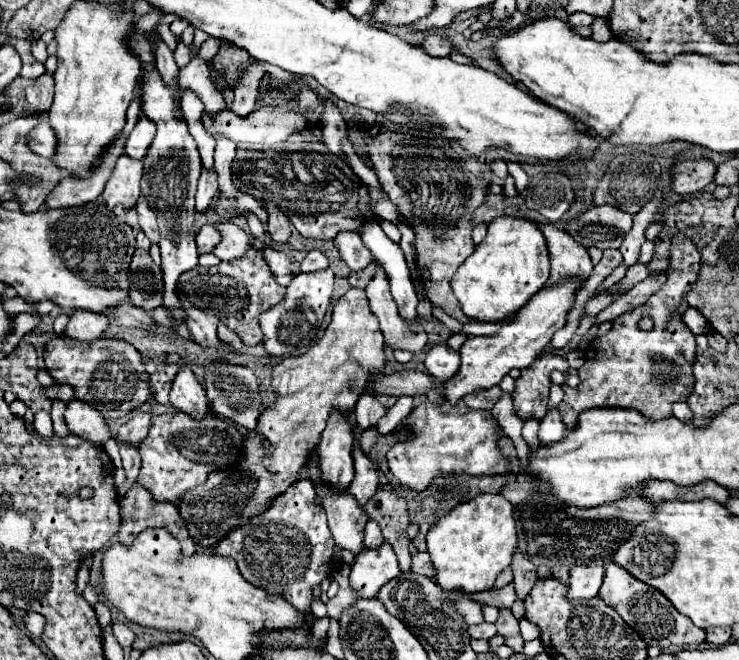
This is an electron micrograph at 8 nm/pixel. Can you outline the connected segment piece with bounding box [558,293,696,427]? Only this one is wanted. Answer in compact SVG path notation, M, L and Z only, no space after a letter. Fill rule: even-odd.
M656 293L628 315L614 319L612 329L596 337L584 351L586 365L578 369L578 387L562 385L564 399L558 405L562 421L574 427L578 415L590 407L634 407L650 415L650 419L664 419L664 415L672 413L672 403L686 401L694 391L692 365L696 359L696 339L684 321L678 319L682 307L682 299ZM642 317L652 319L654 327L650 331L638 327Z

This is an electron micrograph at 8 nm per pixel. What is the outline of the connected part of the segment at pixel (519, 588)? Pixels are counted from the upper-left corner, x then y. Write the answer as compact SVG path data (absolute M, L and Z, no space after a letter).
M516 551L512 571L514 571L514 587L518 593L518 599L526 599L526 595L530 593L530 589L538 581L536 567L520 551Z

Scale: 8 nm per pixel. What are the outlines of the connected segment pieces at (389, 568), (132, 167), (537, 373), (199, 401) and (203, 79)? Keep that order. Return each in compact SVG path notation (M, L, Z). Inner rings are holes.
M388 543L378 549L364 549L358 553L350 571L350 587L358 599L374 599L382 585L400 575L396 555Z
M120 155L116 169L106 183L106 189L96 201L106 203L110 209L116 205L132 207L140 195L140 179L142 179L144 163L138 159L132 159L130 155Z
M546 353L536 357L530 367L522 369L522 375L520 379L516 379L516 389L514 389L514 409L518 417L542 419L542 415L546 415L550 373L554 369L568 373L570 365L564 357L556 353Z
M180 365L180 371L176 373L170 389L170 403L186 411L188 415L194 415L194 419L202 417L208 411L208 399L204 387L198 383L196 375L192 373L190 365Z
M208 39L198 49L192 49L190 63L184 69L180 69L180 75L178 75L180 89L192 89L194 93L198 93L198 97L204 103L204 111L210 111L210 113L222 111L226 107L224 97L216 93L208 71L208 61L216 55L218 47L220 47L218 39Z

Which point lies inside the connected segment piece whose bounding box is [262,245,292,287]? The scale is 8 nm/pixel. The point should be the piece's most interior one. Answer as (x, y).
(279, 263)

